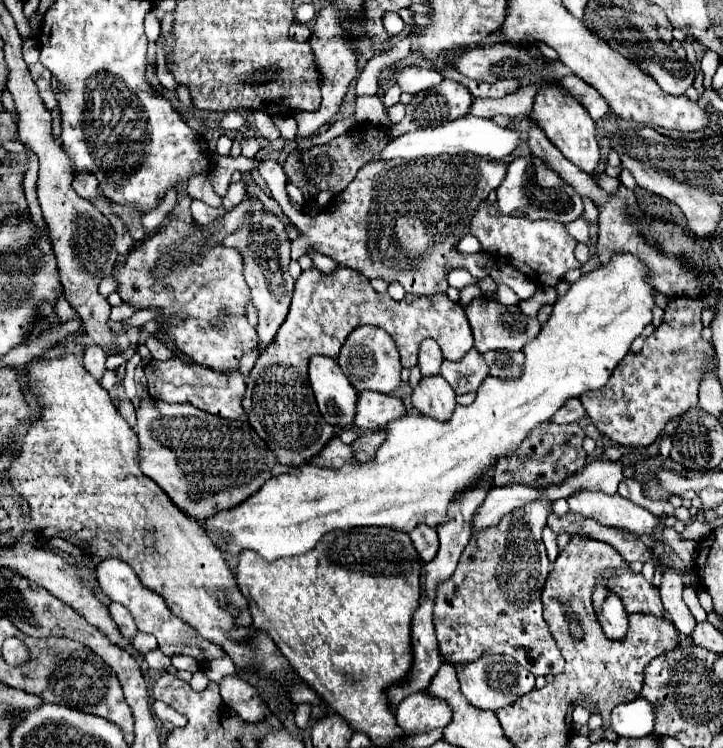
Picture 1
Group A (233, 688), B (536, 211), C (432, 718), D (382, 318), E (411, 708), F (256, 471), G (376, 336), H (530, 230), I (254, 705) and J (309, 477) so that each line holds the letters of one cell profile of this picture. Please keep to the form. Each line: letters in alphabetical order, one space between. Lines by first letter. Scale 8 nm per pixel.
A I
B
C E
D
F
G
H
J

